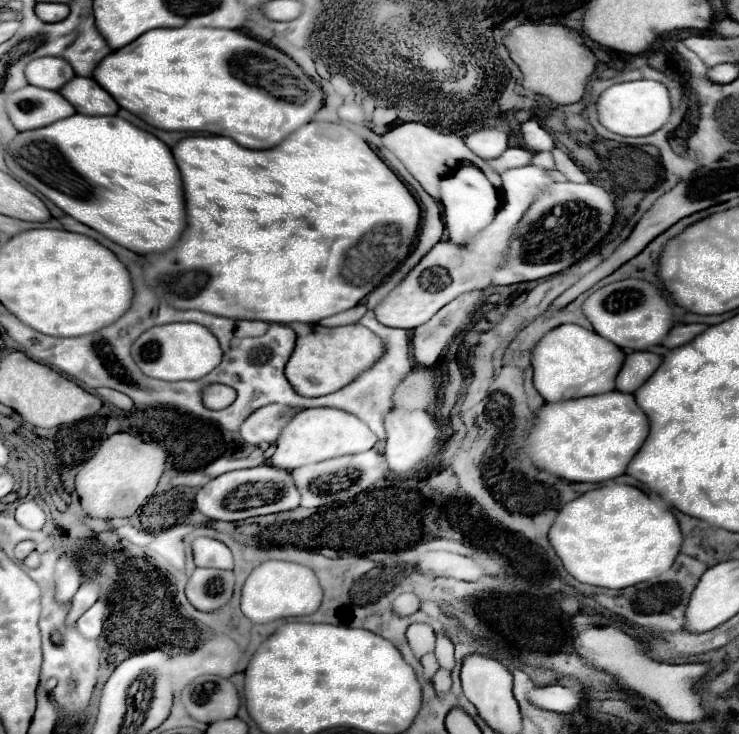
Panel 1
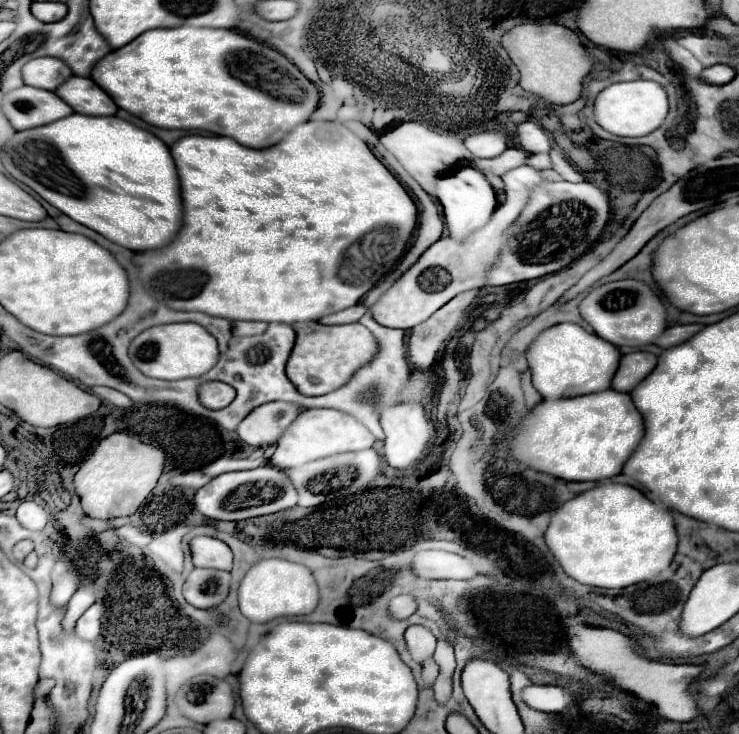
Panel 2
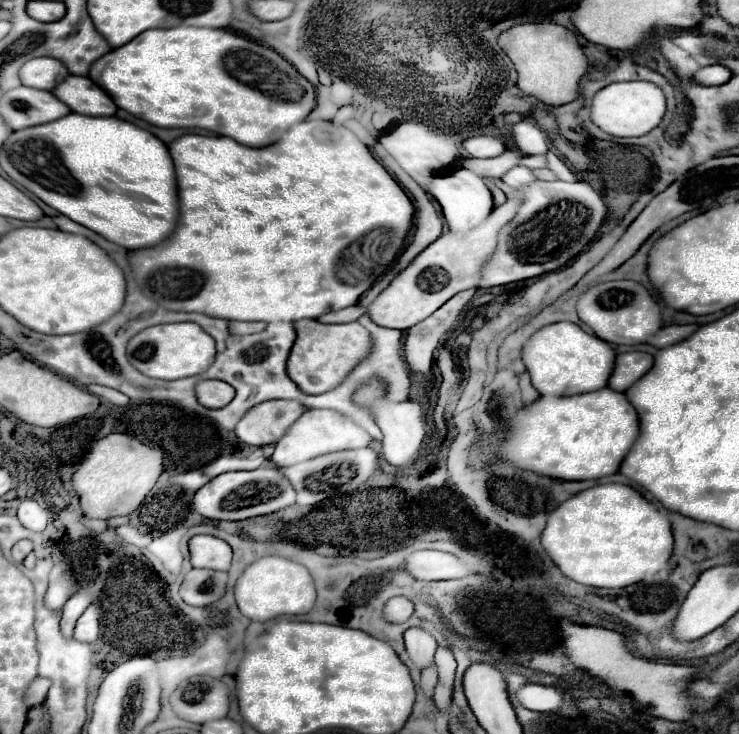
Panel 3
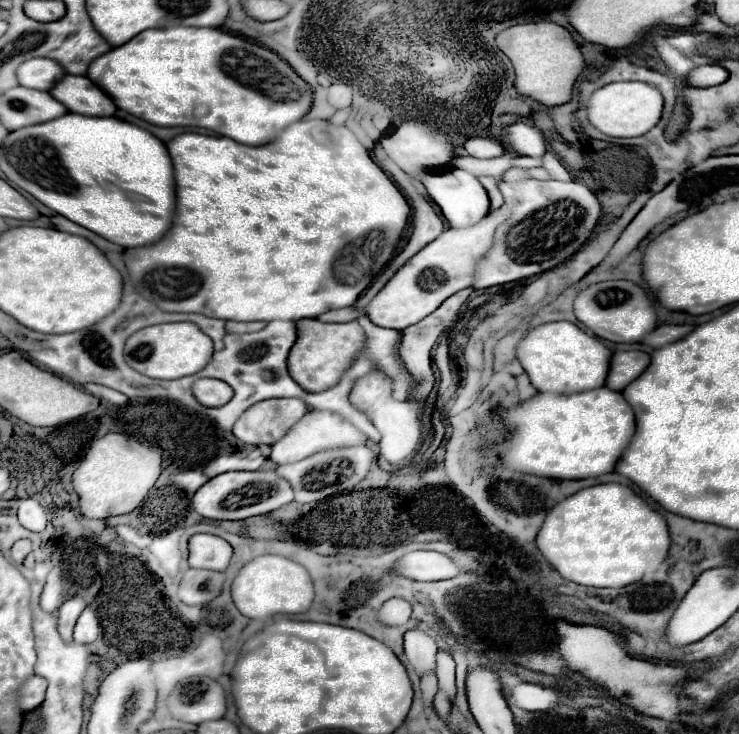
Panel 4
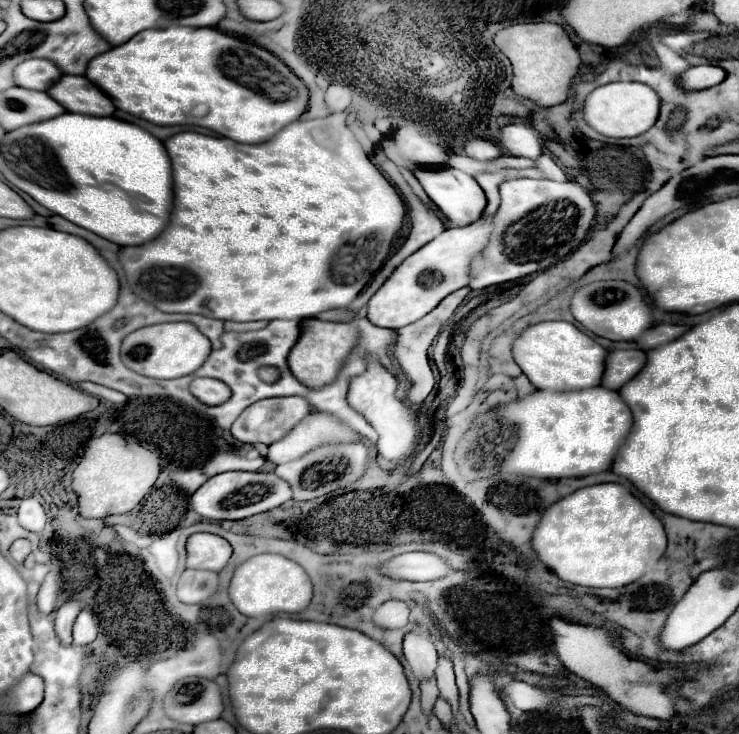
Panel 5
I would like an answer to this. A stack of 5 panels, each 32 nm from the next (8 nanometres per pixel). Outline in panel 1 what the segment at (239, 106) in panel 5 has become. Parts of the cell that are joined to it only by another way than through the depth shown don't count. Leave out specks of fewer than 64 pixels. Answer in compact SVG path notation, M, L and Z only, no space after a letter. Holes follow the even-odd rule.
M156 28L138 36L132 44L110 52L94 70L94 80L118 102L120 108L126 108L134 116L142 118L146 124L162 130L180 130L180 132L210 132L218 136L228 136L240 146L252 150L264 150L276 146L286 134L296 130L302 124L308 124L318 112L324 100L324 92L310 80L310 96L302 104L292 104L278 100L262 88L248 86L230 72L228 60L234 52L246 52L256 48L272 48L262 44L238 30L220 30L220 28Z

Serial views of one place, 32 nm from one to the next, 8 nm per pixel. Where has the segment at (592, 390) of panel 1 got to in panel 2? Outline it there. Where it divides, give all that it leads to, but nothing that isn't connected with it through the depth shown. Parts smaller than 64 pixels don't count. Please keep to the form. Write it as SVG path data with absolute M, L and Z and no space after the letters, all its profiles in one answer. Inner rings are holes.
M556 324L540 332L526 350L528 368L532 372L532 384L542 398L566 398L608 390L608 380L616 372L616 360L620 352L616 346L600 340L600 336L586 332L578 324Z

